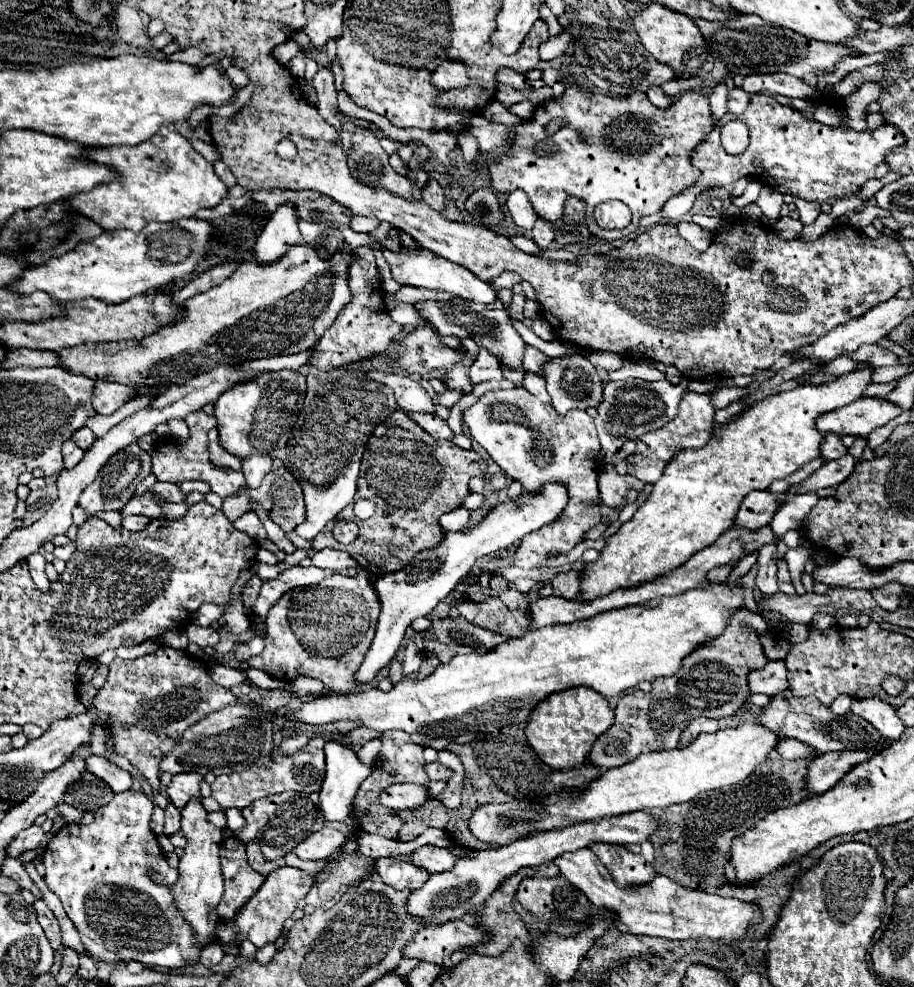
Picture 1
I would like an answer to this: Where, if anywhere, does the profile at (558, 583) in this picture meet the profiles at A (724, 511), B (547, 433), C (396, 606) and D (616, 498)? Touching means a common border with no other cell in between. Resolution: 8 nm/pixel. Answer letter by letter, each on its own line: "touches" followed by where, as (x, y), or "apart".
A: touches (579, 584)
B: touches (552, 577)
C: apart
D: apart

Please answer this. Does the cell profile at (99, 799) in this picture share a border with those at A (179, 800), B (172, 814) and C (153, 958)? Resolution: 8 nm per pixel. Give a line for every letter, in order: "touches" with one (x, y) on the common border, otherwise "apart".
A: apart
B: apart
C: touches (105, 804)

